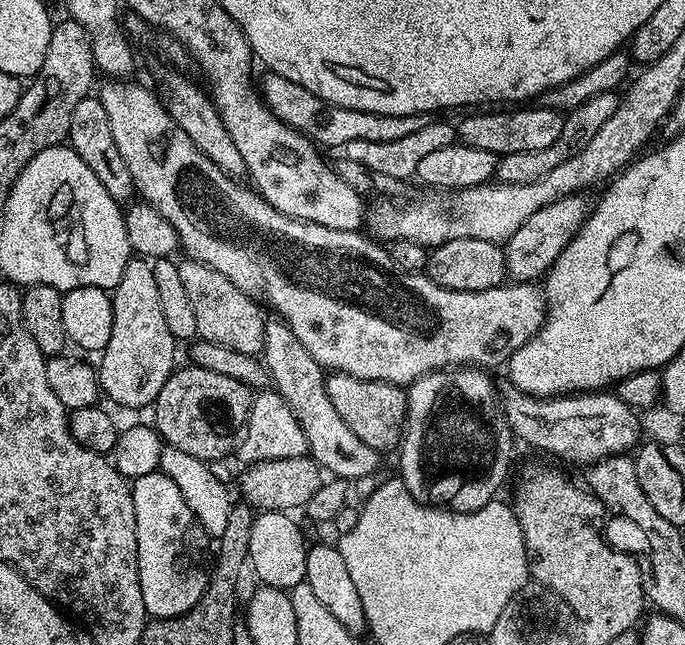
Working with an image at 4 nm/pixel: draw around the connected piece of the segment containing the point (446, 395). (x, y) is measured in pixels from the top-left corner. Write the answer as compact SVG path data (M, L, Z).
M457 366L445 368L439 372L431 372L422 378L418 378L413 384L407 385L406 395L408 398L408 410L404 417L404 427L402 429L402 443L399 445L400 452L400 472L399 479L403 480L406 490L420 504L431 504L441 508L450 508L454 512L473 512L482 506L486 506L497 495L496 492L504 484L504 479L508 476L508 467L512 464L512 444L514 437L510 426L504 417L504 410L500 407L497 381L492 381L487 371L475 366Z

